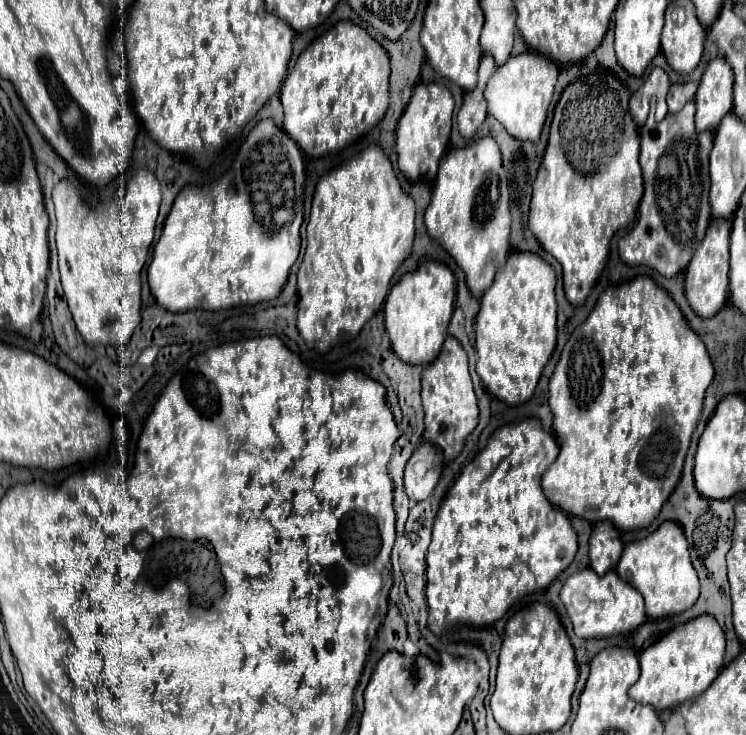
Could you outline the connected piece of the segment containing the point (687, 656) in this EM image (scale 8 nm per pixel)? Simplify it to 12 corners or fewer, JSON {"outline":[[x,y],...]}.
{"outline":[[698,616],[640,654],[630,698],[656,712],[718,676],[724,630]]}

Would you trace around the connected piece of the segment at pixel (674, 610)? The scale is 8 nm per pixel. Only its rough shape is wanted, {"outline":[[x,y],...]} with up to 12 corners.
{"outline":[[676,522],[626,546],[616,572],[650,618],[700,596]]}

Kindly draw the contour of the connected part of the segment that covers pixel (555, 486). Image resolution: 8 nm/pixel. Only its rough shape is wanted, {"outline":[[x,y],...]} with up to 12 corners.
{"outline":[[654,280],[608,288],[550,380],[550,504],[648,528],[712,382]]}

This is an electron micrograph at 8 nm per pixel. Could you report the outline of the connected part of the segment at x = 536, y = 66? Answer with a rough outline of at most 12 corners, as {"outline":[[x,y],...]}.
{"outline":[[512,56],[486,82],[488,114],[538,142],[558,64]]}

